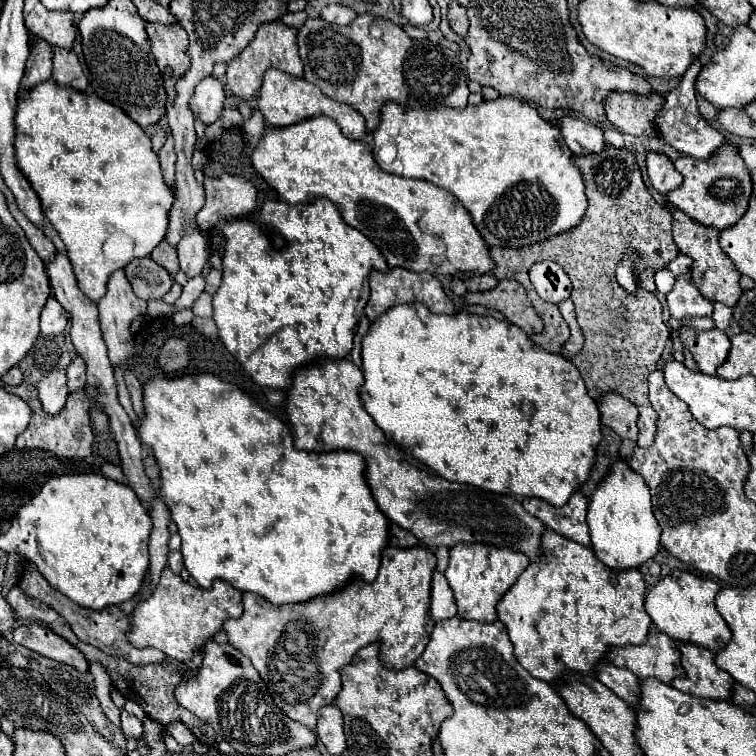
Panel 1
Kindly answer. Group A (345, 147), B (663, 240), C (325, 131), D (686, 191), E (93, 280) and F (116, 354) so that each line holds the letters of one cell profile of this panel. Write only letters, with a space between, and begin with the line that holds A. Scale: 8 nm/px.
A C
B
D
E
F

